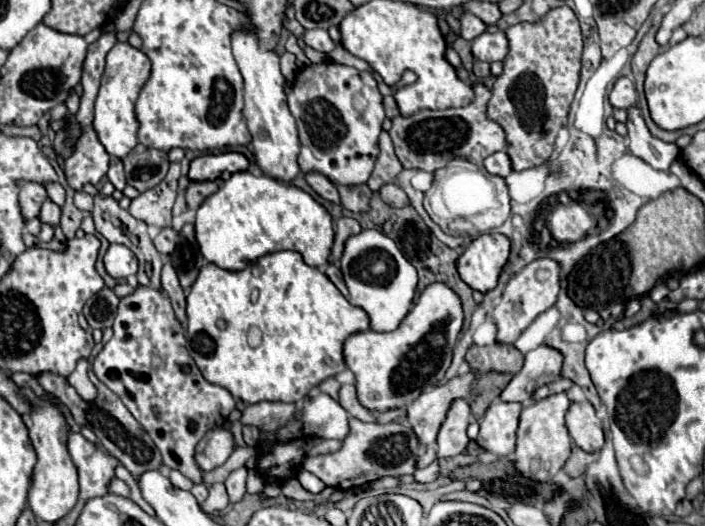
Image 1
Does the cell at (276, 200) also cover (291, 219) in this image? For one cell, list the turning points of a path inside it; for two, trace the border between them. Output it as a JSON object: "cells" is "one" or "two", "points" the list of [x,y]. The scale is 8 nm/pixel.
{"cells":"one","points":[[291,217]]}

